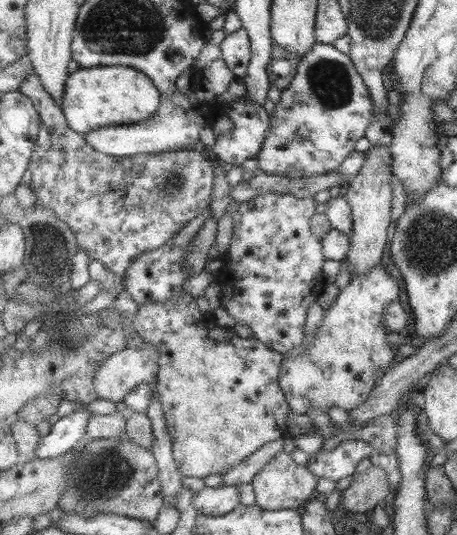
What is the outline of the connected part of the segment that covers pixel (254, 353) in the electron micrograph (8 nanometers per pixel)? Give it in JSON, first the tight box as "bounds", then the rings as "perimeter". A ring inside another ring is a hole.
{"bounds":[132,293,292,477],"perimeter":[[[181,293],[179,297],[167,301],[167,303],[147,303],[147,305],[138,305],[137,313],[132,317],[132,323],[135,330],[144,338],[145,342],[152,344],[159,349],[159,375],[157,378],[157,396],[165,410],[167,418],[167,427],[171,437],[173,437],[174,456],[178,463],[179,471],[187,477],[209,477],[209,475],[225,475],[231,471],[231,468],[238,466],[242,461],[245,461],[249,455],[253,455],[255,451],[266,446],[269,442],[290,436],[287,429],[287,417],[289,411],[292,411],[290,403],[282,390],[280,384],[280,374],[282,373],[283,353],[273,351],[267,347],[259,339],[253,337],[241,339],[232,328],[225,328],[217,325],[213,314],[203,314],[199,310],[199,304],[195,296],[187,293]]]}

